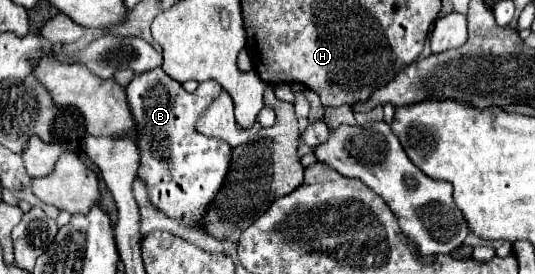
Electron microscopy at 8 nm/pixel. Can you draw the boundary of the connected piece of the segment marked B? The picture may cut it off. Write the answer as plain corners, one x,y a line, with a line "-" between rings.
162,69
140,73
126,87
130,113
136,123
136,145
140,151
138,177
146,183
148,199
168,217
184,221
188,227
204,235
202,219
224,185
232,147
222,139
198,133
196,123
220,93
222,85
216,81
204,81
194,93
186,93
184,87

